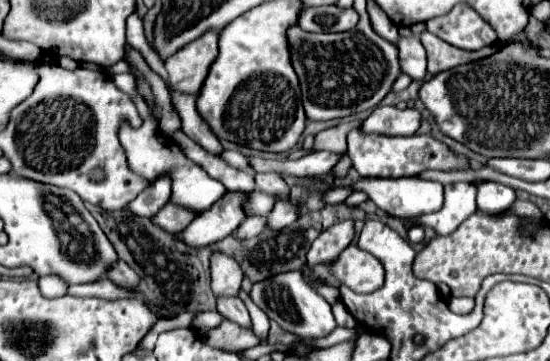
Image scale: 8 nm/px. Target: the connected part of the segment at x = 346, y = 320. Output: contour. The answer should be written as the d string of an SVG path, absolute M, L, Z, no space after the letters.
M341 301L332 306L332 312L339 327L353 328L357 325L357 321Z

